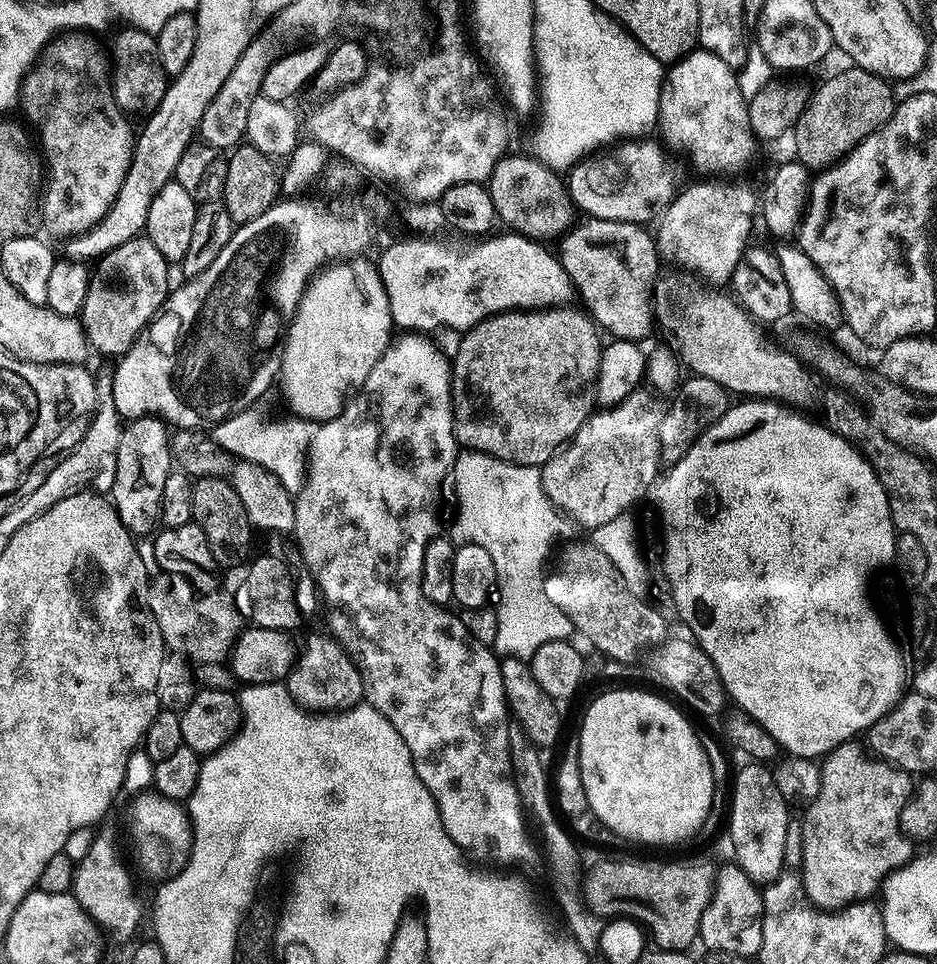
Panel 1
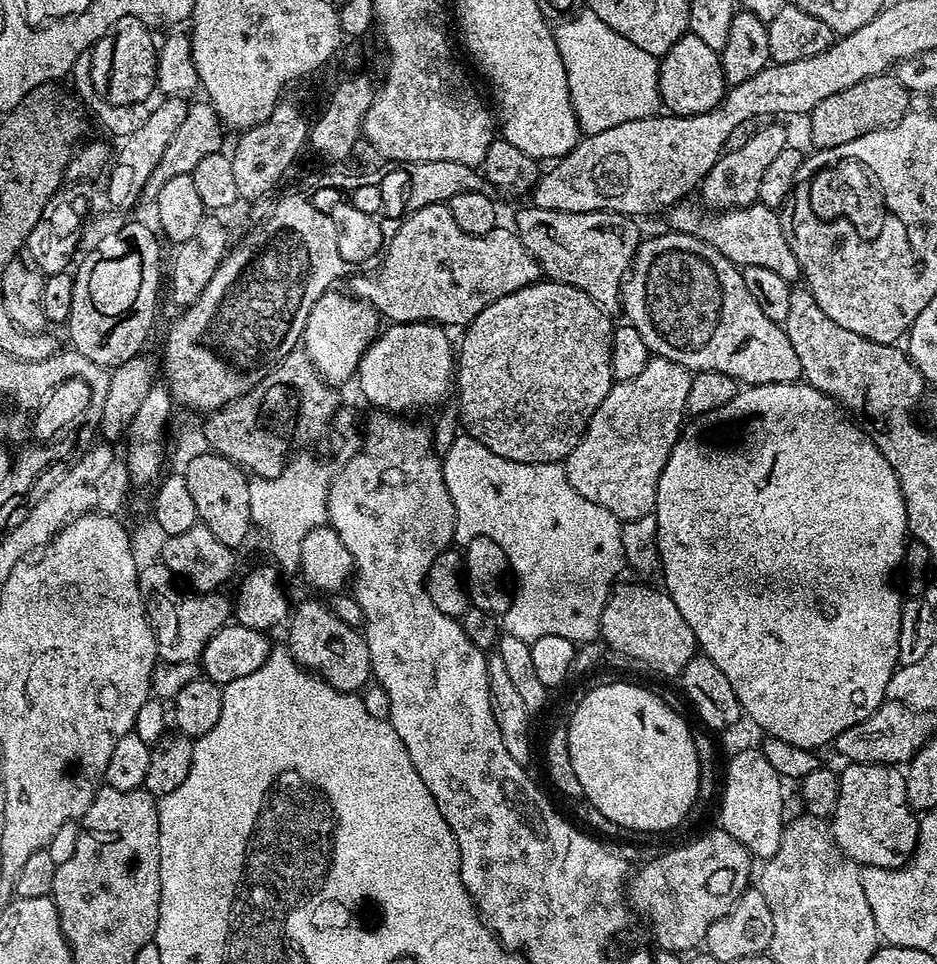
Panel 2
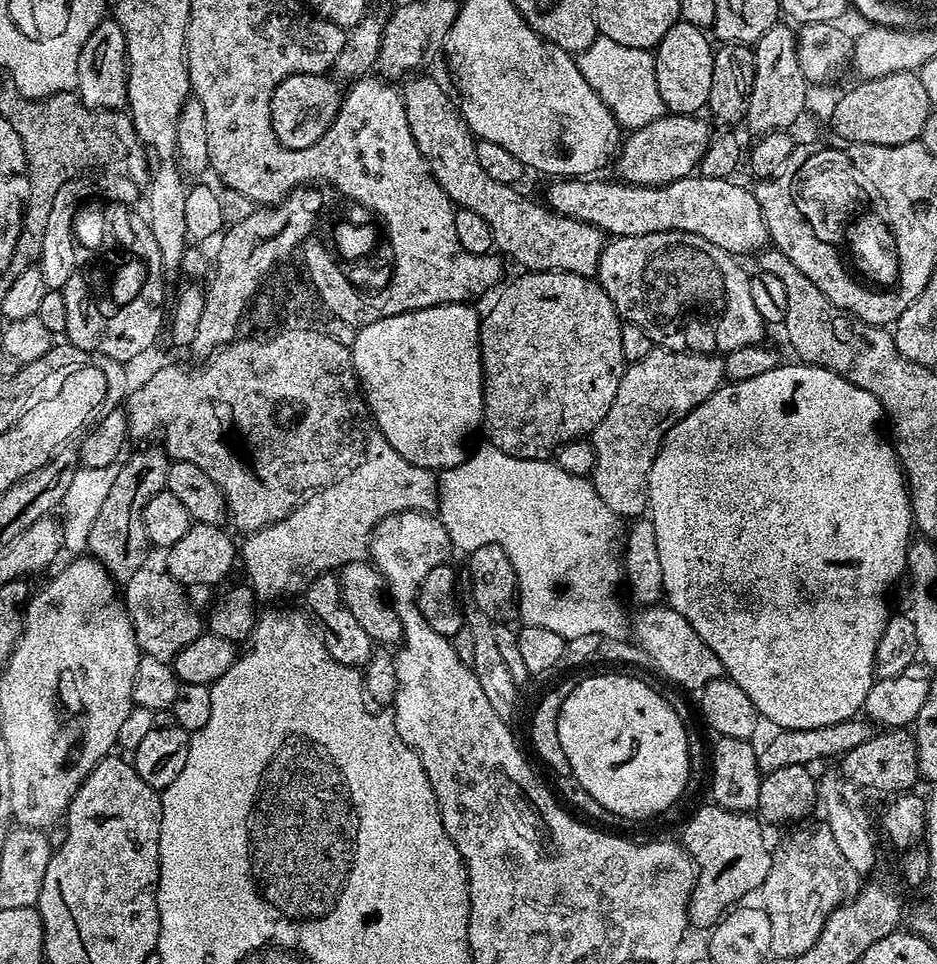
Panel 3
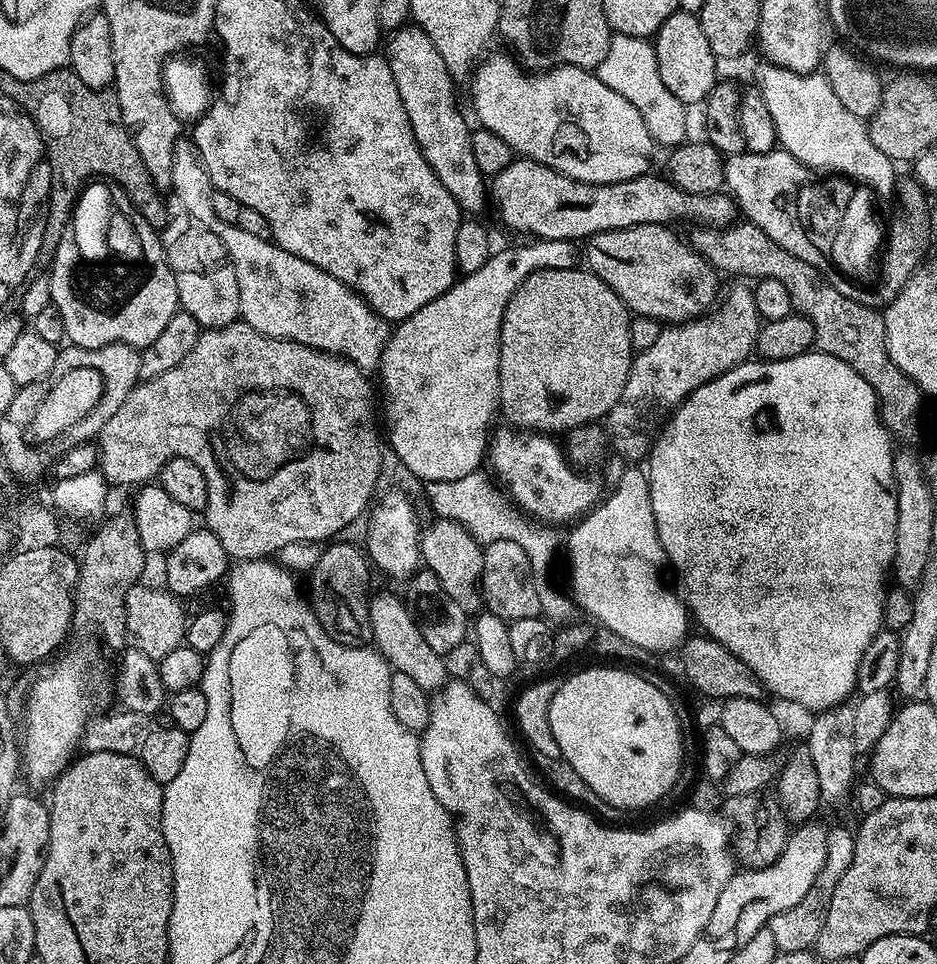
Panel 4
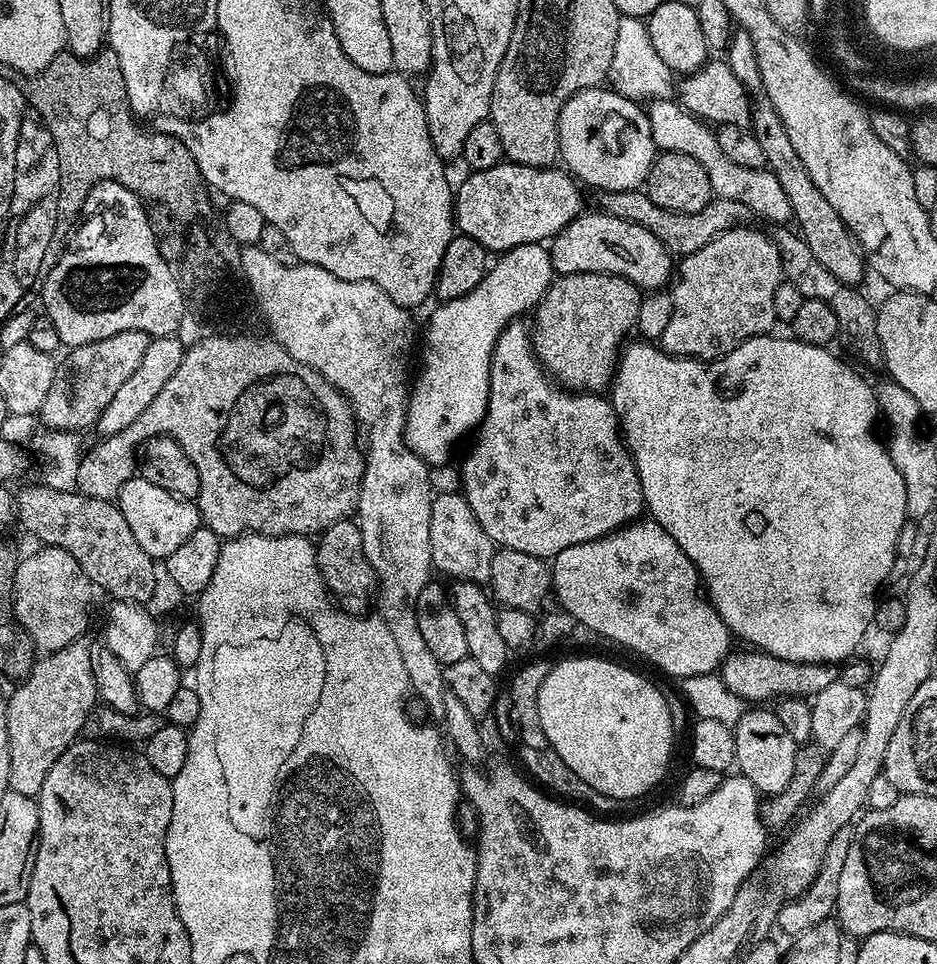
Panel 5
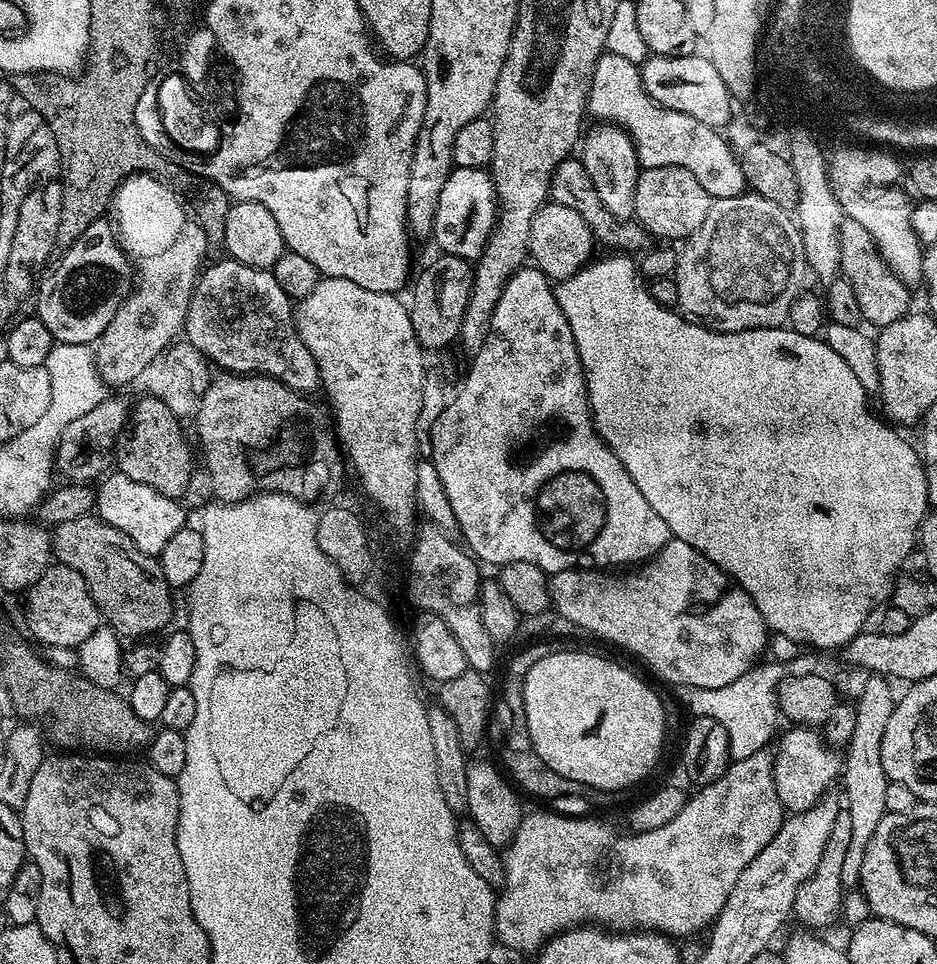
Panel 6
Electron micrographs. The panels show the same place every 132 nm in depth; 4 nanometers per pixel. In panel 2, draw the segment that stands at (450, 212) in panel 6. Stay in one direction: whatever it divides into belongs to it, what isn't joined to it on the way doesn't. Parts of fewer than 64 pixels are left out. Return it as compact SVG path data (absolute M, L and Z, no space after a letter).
M679 202L668 209L667 227L673 232L689 232L697 236L722 253L730 263L737 266L766 266L766 270L774 270L774 274L782 274L789 282L801 279L802 273L798 266L798 258L794 258L792 247L788 244L788 236L784 232L784 221L781 213L765 204L755 203L737 206L721 211L719 214L703 216L692 202Z

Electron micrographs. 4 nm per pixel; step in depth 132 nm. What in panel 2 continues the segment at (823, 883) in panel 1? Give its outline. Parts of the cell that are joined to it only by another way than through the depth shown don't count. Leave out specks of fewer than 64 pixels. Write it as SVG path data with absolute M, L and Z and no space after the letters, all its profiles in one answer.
M845 763L843 767L838 772L837 802L830 817L832 841L847 859L861 866L903 868L920 833L917 813L906 798L903 771L886 764Z

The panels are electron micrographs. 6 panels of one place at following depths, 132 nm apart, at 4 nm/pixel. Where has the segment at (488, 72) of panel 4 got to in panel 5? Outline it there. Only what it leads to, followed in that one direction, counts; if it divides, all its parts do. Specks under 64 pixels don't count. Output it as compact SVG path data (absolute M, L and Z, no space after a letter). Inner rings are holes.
M611 87L587 88L562 106L559 159L562 164L564 160L563 167L577 181L588 180L589 186L600 192L625 192L645 183L646 173L657 155L647 111L637 101L613 92ZM603 128L608 132L616 128L616 136L609 140L600 136Z

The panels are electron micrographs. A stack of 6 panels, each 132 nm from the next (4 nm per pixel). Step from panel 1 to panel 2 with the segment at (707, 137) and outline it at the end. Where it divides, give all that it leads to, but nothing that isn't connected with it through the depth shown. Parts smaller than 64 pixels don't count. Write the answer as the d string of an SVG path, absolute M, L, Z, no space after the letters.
M686 34L659 61L660 99L669 113L678 116L693 116L709 112L720 105L724 99L726 83L721 57L702 38Z

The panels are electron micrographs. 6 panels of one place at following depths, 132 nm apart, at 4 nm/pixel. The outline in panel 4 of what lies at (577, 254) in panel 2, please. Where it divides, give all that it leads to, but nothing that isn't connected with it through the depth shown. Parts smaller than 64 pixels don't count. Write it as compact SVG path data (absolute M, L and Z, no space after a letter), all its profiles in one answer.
M415 26L395 29L389 36L392 37L386 40L386 59L394 74L394 86L398 86L402 106L406 106L414 138L426 162L434 170L438 182L450 190L461 213L480 214L476 212L482 211L484 204L486 208L486 178L474 162L474 154L470 150L473 129L468 128L456 105L456 92L452 89L454 81L450 70L446 70L446 62L442 62L442 54L438 54L428 35Z

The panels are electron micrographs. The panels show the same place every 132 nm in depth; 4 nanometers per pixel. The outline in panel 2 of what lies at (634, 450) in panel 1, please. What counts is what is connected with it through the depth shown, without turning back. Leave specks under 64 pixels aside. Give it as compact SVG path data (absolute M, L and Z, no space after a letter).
M653 355L646 362L642 374L613 383L606 398L602 398L602 406L594 410L584 437L578 442L578 446L574 446L568 459L563 461L570 486L583 498L605 507L621 522L642 518L643 515L651 513L656 507L658 478L670 458L673 446L680 438L682 425L685 423L684 416L686 417L688 412L686 394L690 394L692 378L693 373L678 362L670 362L666 358Z

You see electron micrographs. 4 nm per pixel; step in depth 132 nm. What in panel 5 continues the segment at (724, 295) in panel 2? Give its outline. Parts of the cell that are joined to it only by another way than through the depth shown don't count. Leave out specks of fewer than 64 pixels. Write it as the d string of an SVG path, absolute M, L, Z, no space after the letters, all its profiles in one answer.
M603 210L595 211L585 211L552 237L550 251L554 272L562 276L579 272L609 272L625 276L642 290L663 289L669 283L668 275L671 272L673 275L674 260L662 242L658 242L650 230L634 222L609 216Z

